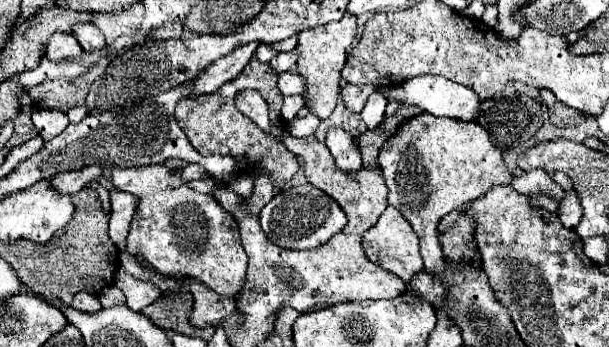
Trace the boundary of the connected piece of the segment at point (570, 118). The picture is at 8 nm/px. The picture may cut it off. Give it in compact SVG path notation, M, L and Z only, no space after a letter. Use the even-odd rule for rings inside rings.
M541 89L539 91L541 95L541 101L547 105L549 109L549 115L551 115L551 123L555 127L565 127L565 125L577 125L579 121L583 121L583 115L581 111L575 111L573 107L567 107L563 105L551 91L547 89Z

